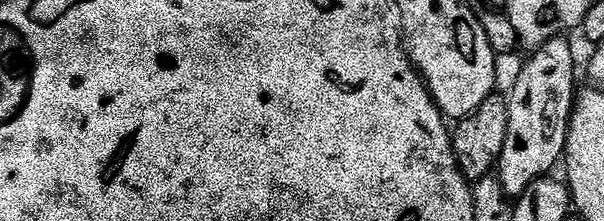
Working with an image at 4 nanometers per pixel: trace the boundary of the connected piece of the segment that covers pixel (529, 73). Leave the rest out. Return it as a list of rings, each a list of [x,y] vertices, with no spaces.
[[[552,36],[528,61],[512,84],[512,93],[507,93],[510,122],[506,126],[506,146],[500,155],[498,179],[502,190],[509,198],[520,196],[530,186],[530,182],[540,180],[553,171],[555,164],[561,163],[568,137],[568,123],[576,103],[576,56],[572,44],[564,36]]]

